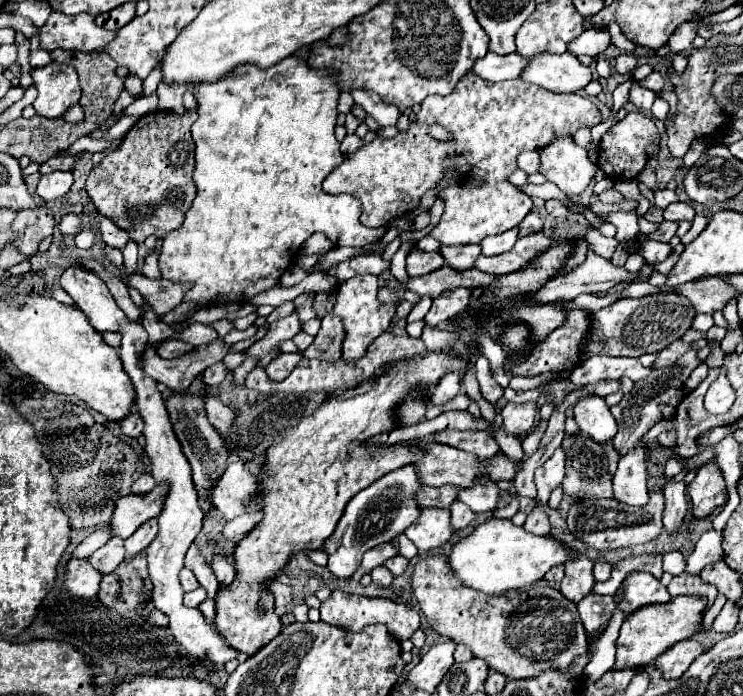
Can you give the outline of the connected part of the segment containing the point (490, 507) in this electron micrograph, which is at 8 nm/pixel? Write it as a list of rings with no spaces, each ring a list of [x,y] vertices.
[[[483,479],[485,483],[479,483],[471,489],[461,489],[461,495],[457,497],[465,505],[469,505],[475,513],[489,513],[495,511],[499,505],[499,493],[501,489],[495,483],[489,483],[489,479]]]

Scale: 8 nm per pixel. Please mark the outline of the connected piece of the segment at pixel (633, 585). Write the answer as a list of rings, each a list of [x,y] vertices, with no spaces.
[[[631,573],[631,575],[627,575],[627,579],[623,583],[625,583],[625,593],[619,601],[619,607],[627,615],[635,613],[637,609],[641,609],[645,605],[671,601],[671,595],[663,587],[663,583],[649,573]]]

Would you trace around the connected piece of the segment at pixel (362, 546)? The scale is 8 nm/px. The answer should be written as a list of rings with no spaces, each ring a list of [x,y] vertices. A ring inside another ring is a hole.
[[[405,465],[401,469],[383,475],[381,479],[359,491],[347,503],[343,517],[339,519],[333,535],[321,545],[321,551],[325,551],[329,557],[327,569],[339,579],[351,577],[353,569],[357,569],[357,563],[361,563],[361,555],[367,549],[393,541],[409,525],[413,525],[421,515],[421,507],[417,503],[417,493],[421,487],[423,485],[419,483],[415,467]]]

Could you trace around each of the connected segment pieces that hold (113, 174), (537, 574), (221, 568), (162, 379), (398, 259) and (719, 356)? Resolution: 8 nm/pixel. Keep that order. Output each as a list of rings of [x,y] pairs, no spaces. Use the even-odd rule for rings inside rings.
[[[155,111],[141,117],[125,135],[117,151],[93,167],[85,189],[97,211],[111,219],[117,227],[129,233],[131,241],[143,243],[149,235],[167,237],[175,231],[195,199],[195,143],[191,139],[191,125],[197,113],[177,115],[171,111]]]
[[[491,519],[485,525],[479,525],[469,537],[461,539],[449,557],[453,571],[457,577],[479,591],[485,593],[501,593],[509,589],[531,587],[539,581],[551,567],[565,565],[575,559],[575,549],[555,537],[541,537],[523,531],[523,527],[515,527],[507,519]]]
[[[215,555],[215,559],[213,559],[213,569],[217,573],[217,581],[221,583],[221,587],[229,587],[235,579],[235,567],[229,561],[231,561],[229,557],[225,559],[221,555]]]
[[[215,339],[211,343],[195,347],[191,353],[185,353],[177,359],[161,359],[153,347],[145,351],[145,371],[153,375],[159,383],[163,383],[173,393],[183,393],[191,387],[191,383],[203,375],[203,371],[227,355],[229,345],[223,339]]]
[[[414,241],[403,242],[399,250],[391,259],[390,273],[400,282],[405,283],[407,282],[407,279],[409,279],[409,276],[405,269],[405,261],[413,243]]]
[[[711,341],[711,343],[715,345],[715,349],[713,349],[713,353],[705,359],[705,363],[707,363],[709,369],[713,369],[713,367],[721,367],[721,365],[723,365],[723,357],[725,357],[725,353],[723,353],[721,347],[719,347],[719,343],[715,343],[715,341]]]

